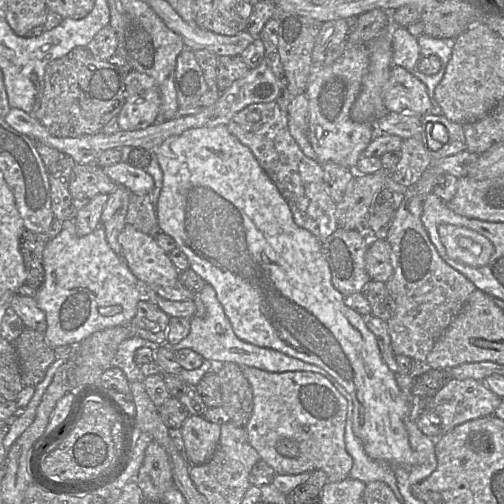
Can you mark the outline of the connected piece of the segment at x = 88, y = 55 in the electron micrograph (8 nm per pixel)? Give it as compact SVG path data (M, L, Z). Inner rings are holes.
M75 47L47 64L42 93L29 114L56 137L99 133L111 118L118 116L125 104L126 75L108 60L97 59L87 47Z

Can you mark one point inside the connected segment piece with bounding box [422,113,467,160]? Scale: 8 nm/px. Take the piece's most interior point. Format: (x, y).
(457, 143)

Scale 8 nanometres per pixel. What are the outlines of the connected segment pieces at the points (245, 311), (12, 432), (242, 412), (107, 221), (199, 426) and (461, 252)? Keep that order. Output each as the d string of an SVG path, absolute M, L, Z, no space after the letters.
M217 125L215 127L191 128L180 135L171 136L159 147L153 149L151 153L157 157L163 172L163 185L156 206L159 228L161 232L168 234L175 240L178 248L187 256L190 269L213 287L235 335L246 343L277 350L288 356L314 364L328 372L352 397L354 405L352 430L362 443L366 454L373 460L388 463L393 467L417 465L418 455L410 446L405 426L406 418L410 414L410 394L405 395L401 391L396 374L383 361L377 339L366 325L366 318L347 307L344 303L344 296L334 288L329 264L322 251L322 243L314 234L294 222L289 205L277 186L262 169L251 150L229 132L227 125Z
M56 358L55 361L48 367L44 379L35 386L35 391L30 399L24 413L16 419L9 426L9 431L3 439L3 446L8 450L17 438L28 428L32 423L36 409L41 401L41 398L46 391L47 387L50 385L55 372L57 369L65 363L66 359Z
M226 362L217 372L221 392L221 407L237 427L245 427L252 410L252 388L242 373L241 367Z
M118 185L109 194L101 215L101 225L104 227L107 242L112 250L123 259L124 255L118 236L126 225L126 215L132 194L125 186Z
M189 416L184 421L180 430L190 464L201 465L211 459L219 443L220 426L202 416Z
M441 224L438 232L448 256L459 263L482 267L489 262L493 254L493 243L469 228Z

